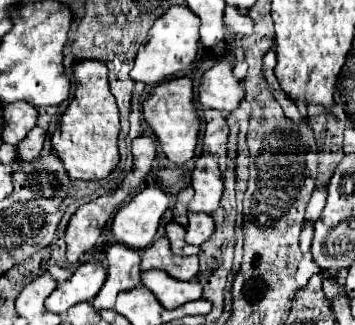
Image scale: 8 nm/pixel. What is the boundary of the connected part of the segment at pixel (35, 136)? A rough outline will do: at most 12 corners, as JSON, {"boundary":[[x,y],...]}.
{"boundary":[[31,129],[17,145],[21,161],[33,161],[43,149],[47,131]]}

